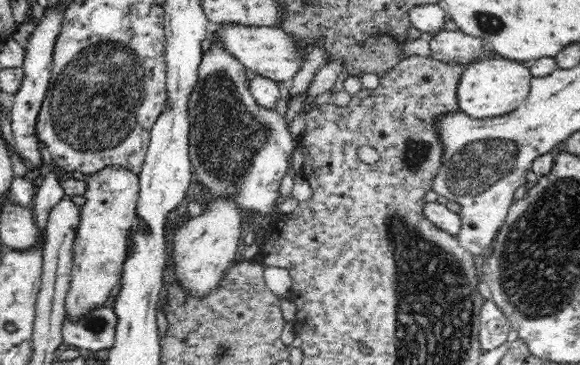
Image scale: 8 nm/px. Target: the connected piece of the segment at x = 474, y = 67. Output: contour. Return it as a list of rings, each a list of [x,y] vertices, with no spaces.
[[[497,56],[468,65],[460,74],[457,86],[459,108],[478,120],[504,116],[526,100],[533,77],[531,70],[521,62]]]

